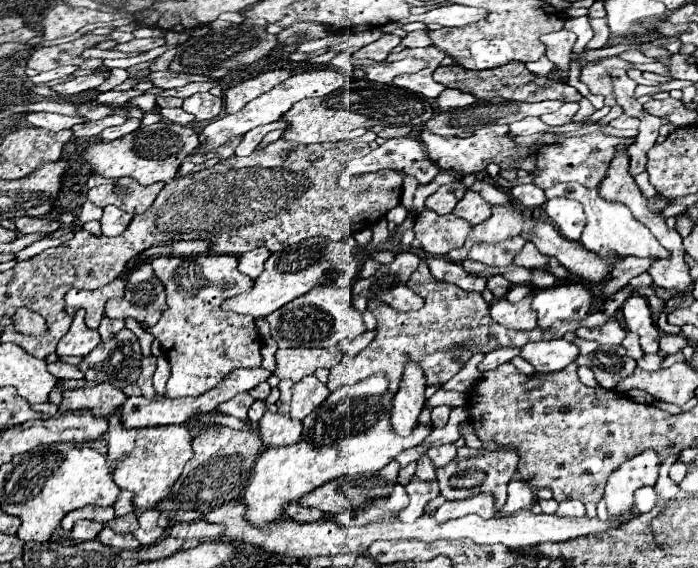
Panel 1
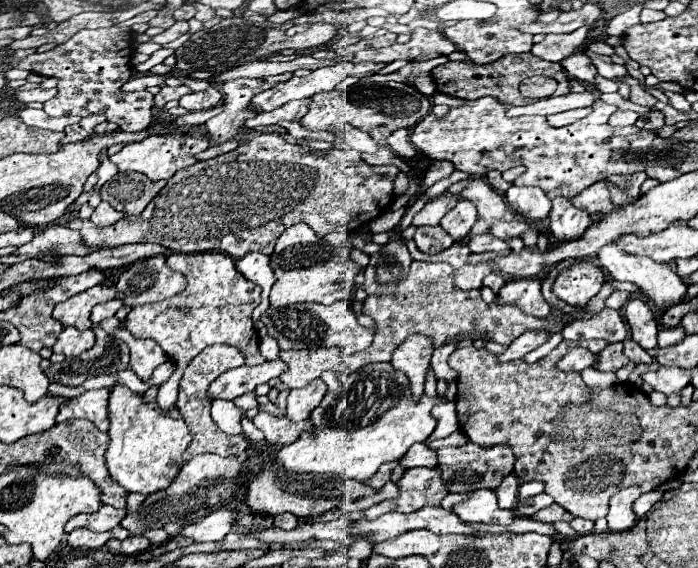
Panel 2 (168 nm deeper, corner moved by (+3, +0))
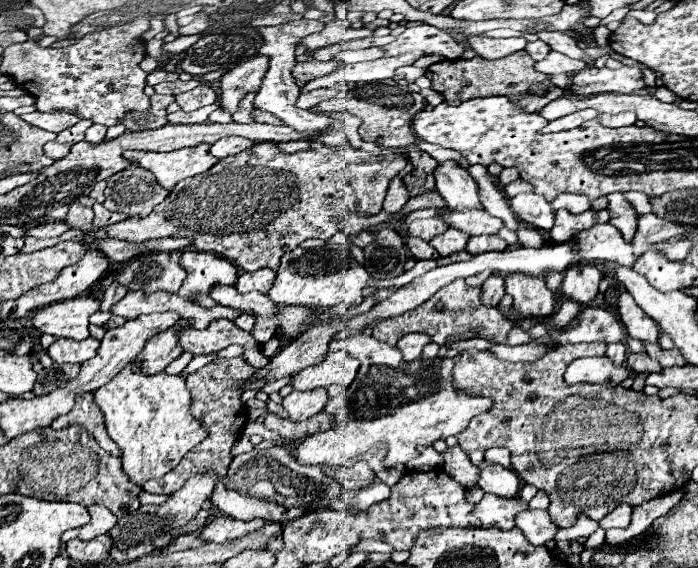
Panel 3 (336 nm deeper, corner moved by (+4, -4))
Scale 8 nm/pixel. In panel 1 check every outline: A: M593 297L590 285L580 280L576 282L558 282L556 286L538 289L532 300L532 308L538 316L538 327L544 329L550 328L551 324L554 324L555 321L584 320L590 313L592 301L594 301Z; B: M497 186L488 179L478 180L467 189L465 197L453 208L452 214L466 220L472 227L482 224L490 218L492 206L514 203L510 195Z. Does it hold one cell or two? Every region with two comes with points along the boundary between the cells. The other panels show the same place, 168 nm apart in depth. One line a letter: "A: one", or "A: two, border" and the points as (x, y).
A: one
B: two, border (469, 189), (475, 190), (491, 206)

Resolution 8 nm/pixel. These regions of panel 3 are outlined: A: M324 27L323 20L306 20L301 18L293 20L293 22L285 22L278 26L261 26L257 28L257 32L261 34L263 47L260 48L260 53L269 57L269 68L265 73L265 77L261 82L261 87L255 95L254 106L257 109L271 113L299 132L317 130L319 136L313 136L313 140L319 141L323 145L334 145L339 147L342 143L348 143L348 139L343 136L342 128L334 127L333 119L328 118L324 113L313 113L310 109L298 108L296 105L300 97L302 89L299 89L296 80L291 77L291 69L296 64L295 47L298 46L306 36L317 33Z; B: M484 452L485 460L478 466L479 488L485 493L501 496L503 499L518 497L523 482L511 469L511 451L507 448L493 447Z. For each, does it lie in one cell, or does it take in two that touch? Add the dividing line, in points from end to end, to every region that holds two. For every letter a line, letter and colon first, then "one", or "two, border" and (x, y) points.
A: one
B: two, border (485, 460), (500, 463), (510, 468)

